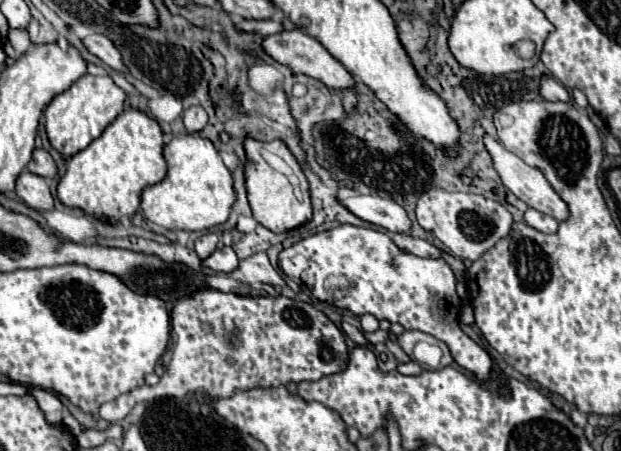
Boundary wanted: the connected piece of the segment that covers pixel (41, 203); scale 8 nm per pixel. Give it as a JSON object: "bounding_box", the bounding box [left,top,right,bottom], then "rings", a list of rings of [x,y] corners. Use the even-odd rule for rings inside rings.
{"bounding_box":[16,170,54,210],"rings":[[[24,170],[16,180],[16,194],[34,210],[52,210],[54,200],[46,180],[38,174]]]}

